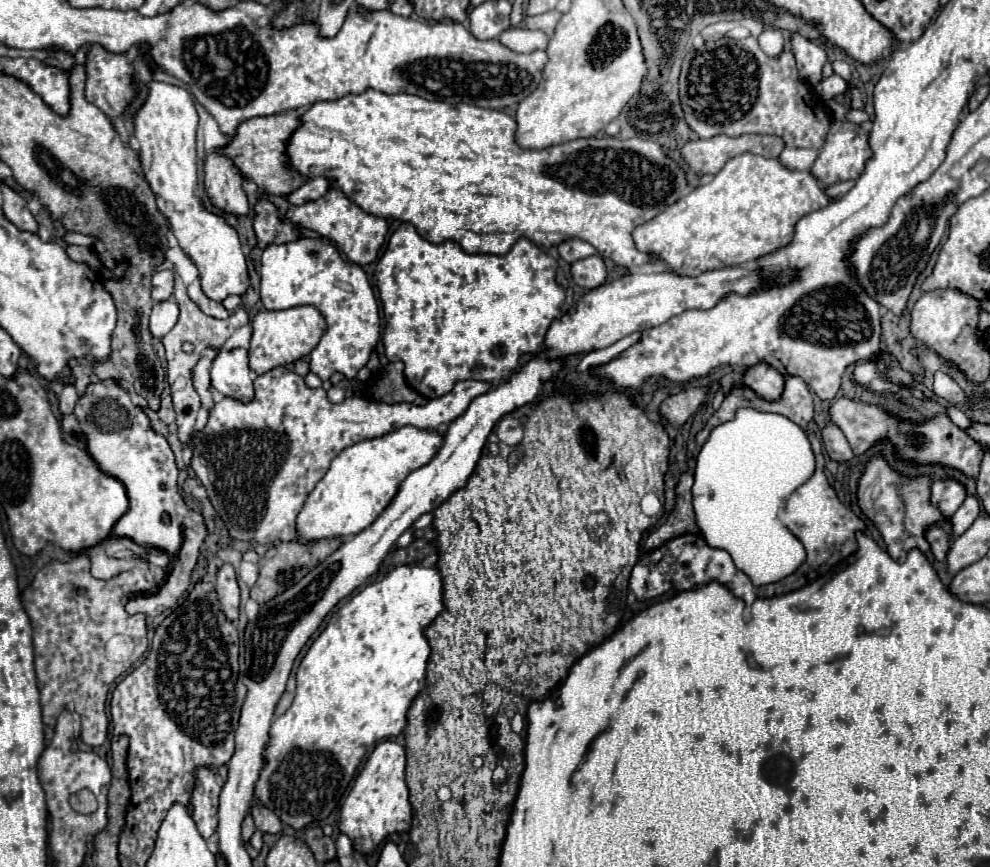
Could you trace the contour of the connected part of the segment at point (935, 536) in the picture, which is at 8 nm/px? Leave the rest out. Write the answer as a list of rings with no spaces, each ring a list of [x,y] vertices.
[[[933,526],[933,528],[929,528],[929,530],[925,532],[925,538],[927,538],[929,544],[931,544],[933,556],[935,556],[939,562],[945,562],[947,552],[949,552],[949,546],[951,546],[951,536],[949,536],[943,528]]]

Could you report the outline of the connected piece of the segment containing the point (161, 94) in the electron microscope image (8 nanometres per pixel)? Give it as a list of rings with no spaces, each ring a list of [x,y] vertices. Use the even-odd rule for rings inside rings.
[[[151,82],[147,102],[135,116],[135,138],[141,146],[141,168],[157,198],[159,212],[169,220],[181,250],[195,262],[205,296],[223,302],[231,294],[243,296],[249,288],[247,258],[235,228],[231,228],[223,216],[209,212],[203,200],[195,196],[195,186],[199,182],[195,152],[197,122],[199,116],[193,96],[185,88]]]

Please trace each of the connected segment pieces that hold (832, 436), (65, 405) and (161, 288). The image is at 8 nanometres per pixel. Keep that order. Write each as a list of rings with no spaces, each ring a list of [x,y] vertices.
[[[825,422],[825,426],[821,428],[821,438],[823,438],[823,446],[825,446],[827,454],[833,460],[847,462],[853,458],[853,450],[849,448],[849,442],[845,440],[843,432],[833,422]]]
[[[65,384],[65,386],[63,386],[61,400],[59,400],[59,410],[61,410],[61,414],[73,414],[77,400],[79,400],[79,396],[77,396],[77,390],[75,390],[73,386]]]
[[[161,270],[153,274],[153,300],[161,302],[173,294],[173,270]]]

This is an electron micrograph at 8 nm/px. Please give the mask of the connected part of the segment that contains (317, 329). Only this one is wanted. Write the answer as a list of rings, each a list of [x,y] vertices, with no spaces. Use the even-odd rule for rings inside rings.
[[[295,306],[279,312],[263,310],[253,318],[253,336],[249,346],[249,366],[255,374],[265,374],[279,366],[289,366],[309,354],[325,334],[325,320],[313,306]]]

